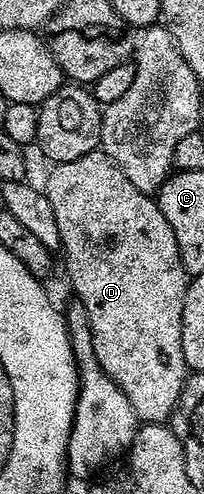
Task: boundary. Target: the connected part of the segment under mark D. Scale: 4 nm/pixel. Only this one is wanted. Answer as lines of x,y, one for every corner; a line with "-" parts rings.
98,148
79,160
67,160
52,167
43,190
49,196
59,226
65,270
76,301
87,308
95,360
131,400
131,408
142,423
168,423
185,386
187,367
183,356
181,321
187,275
179,256
179,244
171,224
150,195
139,192
127,176

